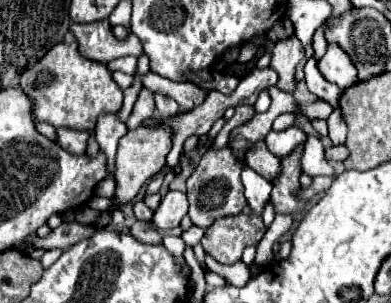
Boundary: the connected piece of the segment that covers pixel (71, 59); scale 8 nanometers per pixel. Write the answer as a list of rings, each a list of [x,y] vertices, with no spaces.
[[[76,42],[56,44],[34,68],[22,72],[20,86],[34,100],[34,118],[54,128],[92,132],[100,114],[122,108],[122,88],[112,80],[108,66],[80,56]]]

